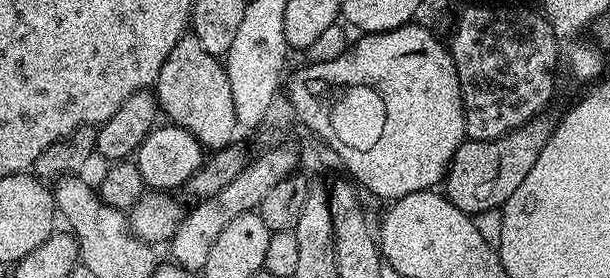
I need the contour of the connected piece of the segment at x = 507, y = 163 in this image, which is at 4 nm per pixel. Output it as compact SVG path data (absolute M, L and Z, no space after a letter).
M545 117L531 118L523 126L487 142L464 140L447 166L445 197L461 212L472 216L502 208L509 196L521 188L521 180L529 176L529 168L537 164L537 156L541 156L541 148L549 140L553 122Z

